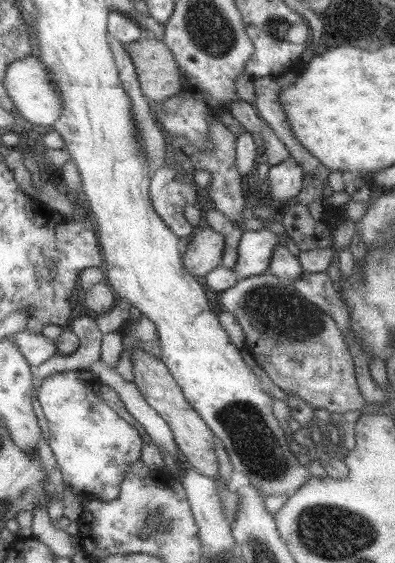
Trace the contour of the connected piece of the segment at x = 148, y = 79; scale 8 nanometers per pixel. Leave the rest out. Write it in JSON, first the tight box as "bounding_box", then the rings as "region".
{"bounding_box":[126,36,182,101],"region":[[[149,36],[126,47],[137,66],[138,82],[146,98],[163,101],[182,88],[177,61],[163,41]]]}

